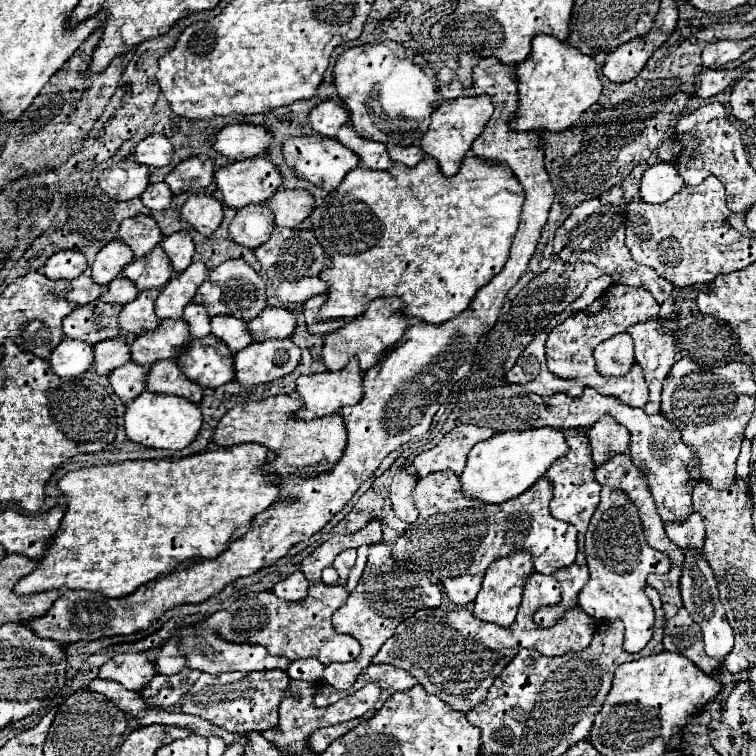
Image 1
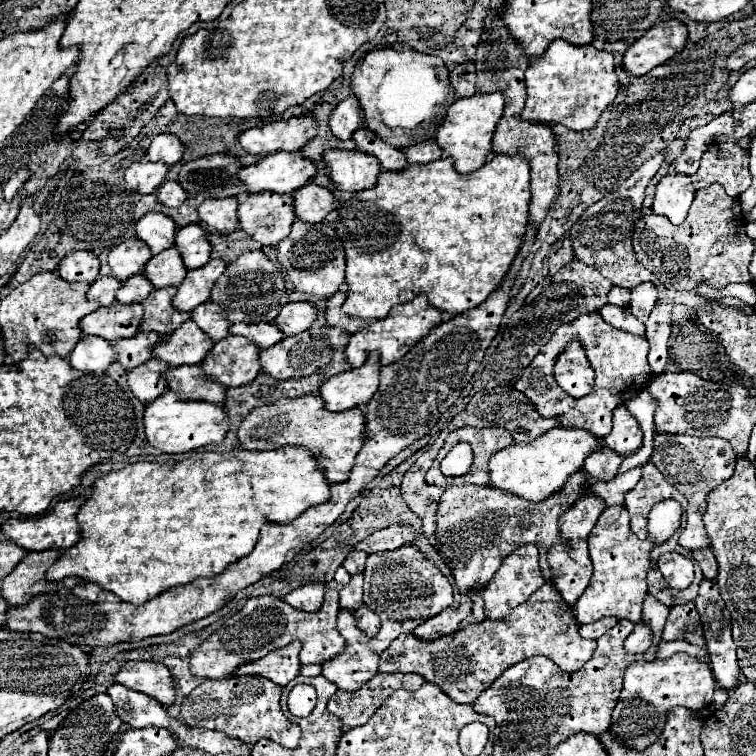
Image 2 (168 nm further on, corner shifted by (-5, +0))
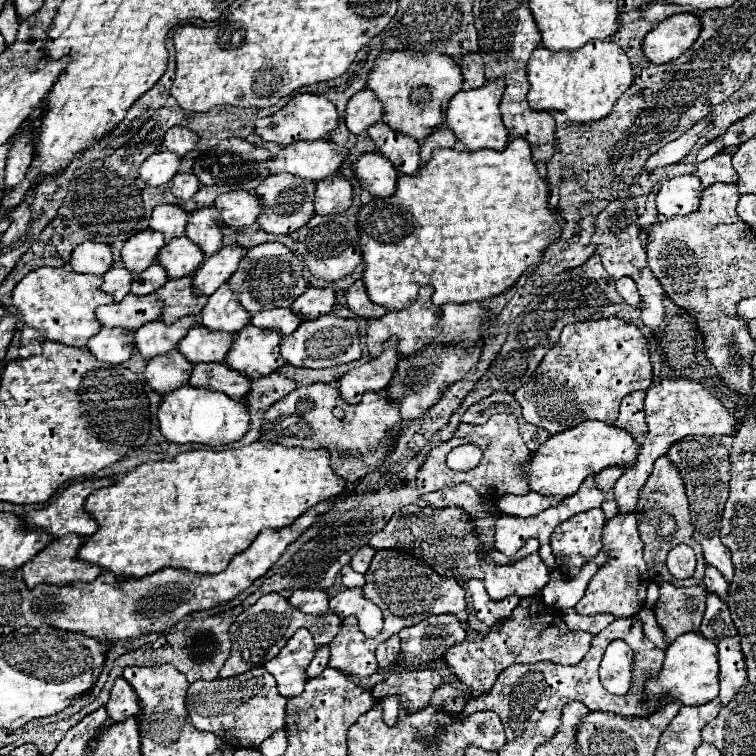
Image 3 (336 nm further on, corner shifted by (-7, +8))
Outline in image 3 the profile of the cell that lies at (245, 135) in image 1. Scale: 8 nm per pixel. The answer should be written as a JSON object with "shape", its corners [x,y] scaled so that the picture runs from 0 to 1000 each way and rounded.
{"shape":[[[397,123],[389,126],[378,142],[373,142],[368,149],[354,152],[349,157],[339,160],[339,176],[347,181],[347,187],[368,189],[368,192],[384,192],[399,184],[434,184],[437,176],[447,168],[447,147],[442,136],[437,136],[429,126],[413,126],[413,123]]]}

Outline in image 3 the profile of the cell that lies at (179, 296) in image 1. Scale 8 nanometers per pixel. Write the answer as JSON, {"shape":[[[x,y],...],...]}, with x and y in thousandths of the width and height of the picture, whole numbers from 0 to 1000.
{"shape":[[[299,324],[280,340],[270,343],[265,356],[257,361],[257,385],[265,390],[280,390],[291,377],[307,366],[307,361],[315,356],[315,348],[323,343],[325,329],[317,324]]]}

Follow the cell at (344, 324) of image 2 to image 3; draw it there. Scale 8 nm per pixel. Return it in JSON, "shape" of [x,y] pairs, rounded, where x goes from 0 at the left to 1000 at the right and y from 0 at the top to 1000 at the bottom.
{"shape":[[[471,372],[468,377],[463,377],[463,382],[458,385],[458,398],[460,398],[460,409],[474,417],[474,419],[484,419],[484,422],[500,422],[511,417],[511,409],[492,401],[487,396],[487,388],[481,385],[481,372]]]}

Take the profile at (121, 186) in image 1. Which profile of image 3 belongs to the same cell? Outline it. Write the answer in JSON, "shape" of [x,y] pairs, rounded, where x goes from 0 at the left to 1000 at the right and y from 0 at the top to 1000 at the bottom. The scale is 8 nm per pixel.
{"shape":[[[214,197],[212,202],[204,202],[190,213],[190,218],[185,221],[185,234],[196,245],[209,247],[225,242],[235,226],[238,226],[238,208],[233,202]]]}

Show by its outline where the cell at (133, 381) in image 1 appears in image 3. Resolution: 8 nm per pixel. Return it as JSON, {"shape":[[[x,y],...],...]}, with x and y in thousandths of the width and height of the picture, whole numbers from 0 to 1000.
{"shape":[[[230,462],[228,467],[198,475],[190,493],[198,512],[212,522],[217,522],[249,507],[249,493],[254,493],[254,480],[235,462]]]}

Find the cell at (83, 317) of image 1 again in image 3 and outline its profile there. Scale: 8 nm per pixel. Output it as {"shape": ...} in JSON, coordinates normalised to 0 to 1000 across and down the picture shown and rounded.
{"shape":[[[169,388],[159,401],[135,403],[127,409],[127,419],[138,433],[161,433],[180,438],[188,430],[214,419],[217,403],[206,390],[175,390]]]}

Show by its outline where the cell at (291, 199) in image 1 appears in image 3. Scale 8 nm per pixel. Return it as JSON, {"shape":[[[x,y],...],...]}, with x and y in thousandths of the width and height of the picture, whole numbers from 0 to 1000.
{"shape":[[[442,229],[431,234],[431,239],[421,242],[418,250],[418,282],[421,284],[439,284],[452,282],[466,271],[466,242],[463,237]]]}

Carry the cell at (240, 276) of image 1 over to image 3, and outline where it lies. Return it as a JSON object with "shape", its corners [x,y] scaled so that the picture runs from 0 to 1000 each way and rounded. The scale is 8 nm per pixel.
{"shape":[[[347,321],[328,329],[325,340],[317,345],[315,358],[304,366],[302,377],[312,388],[317,403],[331,414],[386,406],[386,401],[407,382],[407,369],[402,366],[402,351],[392,337],[373,321]]]}

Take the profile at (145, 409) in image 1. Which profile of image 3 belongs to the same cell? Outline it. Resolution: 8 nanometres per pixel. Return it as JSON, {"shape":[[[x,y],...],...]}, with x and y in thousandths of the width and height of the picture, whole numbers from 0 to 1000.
{"shape":[[[251,509],[217,522],[209,544],[212,570],[228,586],[265,586],[275,591],[304,589],[320,581],[331,565],[331,546],[320,530],[304,528],[291,517],[270,517]]]}

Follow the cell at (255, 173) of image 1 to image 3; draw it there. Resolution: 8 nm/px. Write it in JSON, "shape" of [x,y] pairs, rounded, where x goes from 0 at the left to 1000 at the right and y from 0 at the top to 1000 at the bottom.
{"shape":[[[434,184],[394,187],[370,200],[368,210],[354,213],[357,229],[384,229],[399,237],[426,239],[450,224],[460,205],[455,192],[444,192]]]}

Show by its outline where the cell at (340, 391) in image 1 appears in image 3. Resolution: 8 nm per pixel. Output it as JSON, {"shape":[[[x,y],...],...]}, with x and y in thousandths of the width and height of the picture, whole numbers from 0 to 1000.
{"shape":[[[524,446],[513,448],[508,456],[508,467],[503,472],[476,485],[468,485],[447,504],[447,515],[458,533],[474,533],[484,517],[505,517],[513,512],[529,478],[524,456],[526,456]]]}

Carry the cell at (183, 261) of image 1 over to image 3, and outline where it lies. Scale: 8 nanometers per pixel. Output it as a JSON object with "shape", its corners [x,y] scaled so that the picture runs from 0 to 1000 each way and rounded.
{"shape":[[[286,274],[257,279],[246,300],[246,313],[257,319],[272,340],[283,337],[294,327],[294,298],[288,295]]]}

